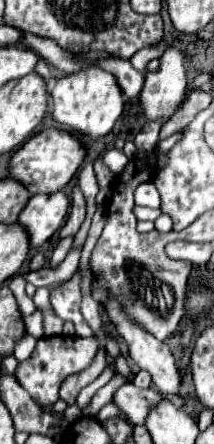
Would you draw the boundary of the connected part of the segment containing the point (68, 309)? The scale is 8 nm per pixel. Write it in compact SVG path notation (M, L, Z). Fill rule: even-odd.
M77 269L75 275L65 285L51 291L51 305L53 305L53 311L63 321L71 321L75 325L77 337L91 337L93 333L91 333L89 325L81 317L81 301L83 301L81 279L83 279L81 269Z

